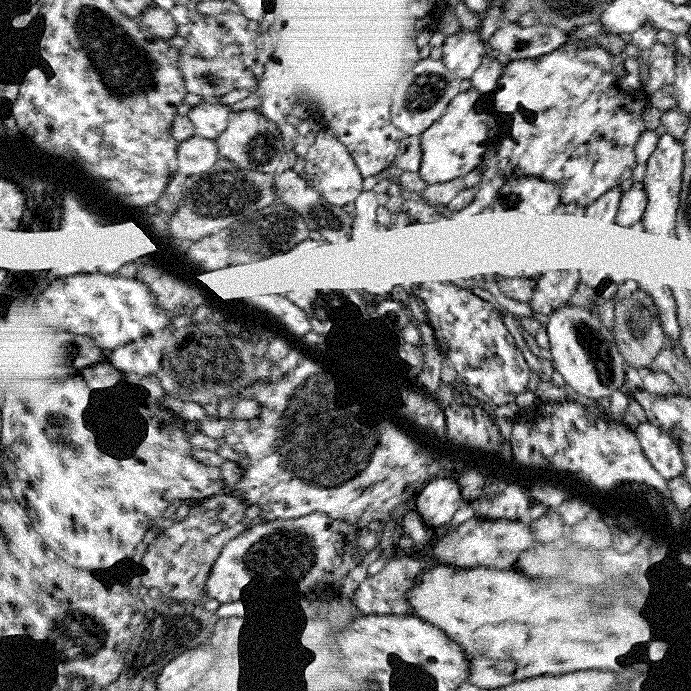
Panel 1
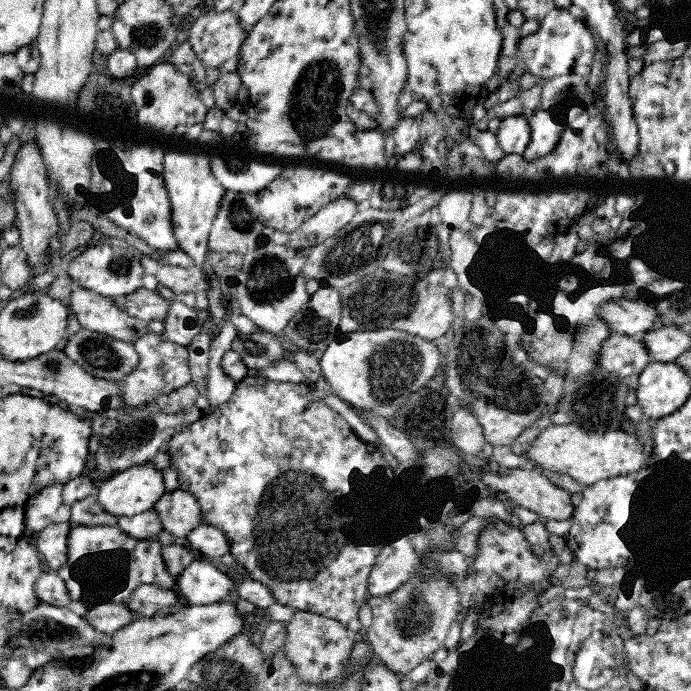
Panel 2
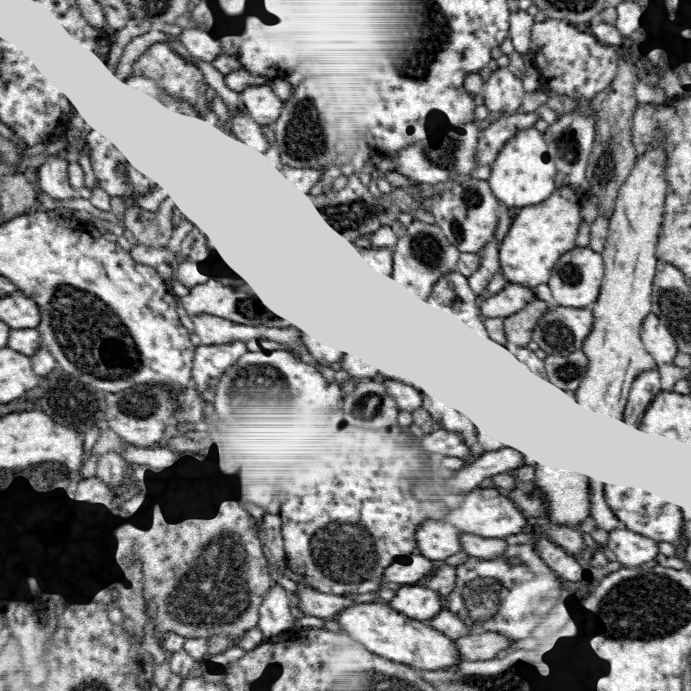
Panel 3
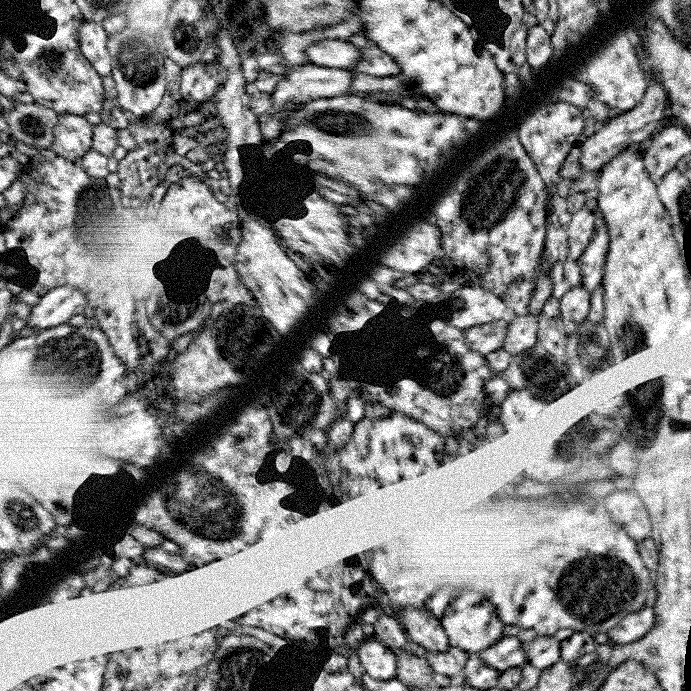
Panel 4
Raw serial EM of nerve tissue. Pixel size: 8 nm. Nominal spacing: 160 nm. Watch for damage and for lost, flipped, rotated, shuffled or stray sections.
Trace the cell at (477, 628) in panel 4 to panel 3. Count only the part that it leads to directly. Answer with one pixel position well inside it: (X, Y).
(486, 513)

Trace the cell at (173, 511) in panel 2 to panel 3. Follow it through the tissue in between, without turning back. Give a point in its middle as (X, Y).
(439, 540)

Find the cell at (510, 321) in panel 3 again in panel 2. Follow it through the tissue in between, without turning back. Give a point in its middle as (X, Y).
(142, 304)

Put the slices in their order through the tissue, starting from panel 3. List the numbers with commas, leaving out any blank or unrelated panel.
3, 2, 1, 4

